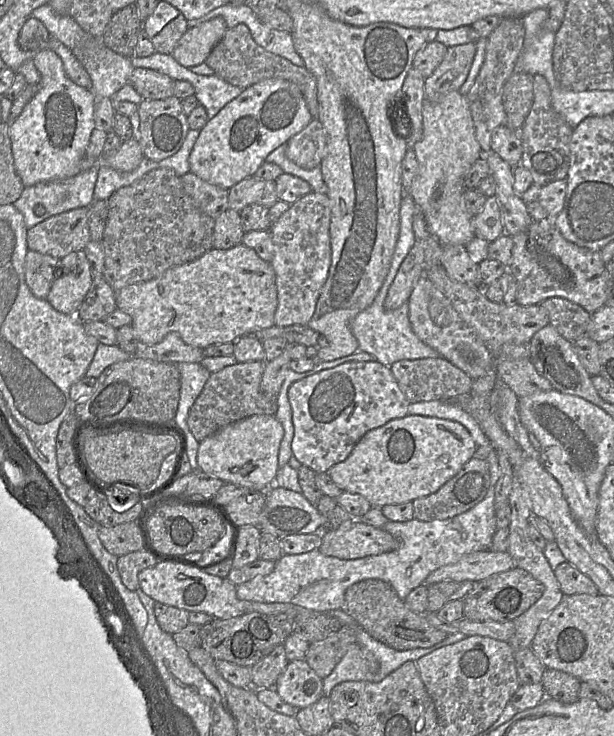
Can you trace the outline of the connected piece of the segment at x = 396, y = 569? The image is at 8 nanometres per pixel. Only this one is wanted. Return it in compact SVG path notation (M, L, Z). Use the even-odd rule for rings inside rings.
M432 400L428 402L412 403L408 406L407 414L436 417L458 422L469 431L477 448L485 447L489 449L487 463L490 473L490 484L484 499L467 512L445 520L435 520L431 522L422 522L416 519L406 522L387 521L383 529L399 542L399 547L392 552L352 560L342 560L325 556L318 549L296 555L283 554L276 561L275 567L271 573L257 576L236 586L237 597L240 600L260 603L290 603L316 612L329 612L341 609L344 603L344 595L348 587L354 583L367 579L381 580L390 584L399 598L404 600L413 589L422 585L426 577L438 568L454 563L470 553L490 549L494 534L497 531L494 501L495 486L500 477L497 451L492 447L479 423L458 402Z

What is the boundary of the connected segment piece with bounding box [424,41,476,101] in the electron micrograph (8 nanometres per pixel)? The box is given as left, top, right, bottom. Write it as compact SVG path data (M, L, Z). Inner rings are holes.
M475 41L447 47L441 63L425 80L424 98L436 101L450 91L459 91L476 54Z

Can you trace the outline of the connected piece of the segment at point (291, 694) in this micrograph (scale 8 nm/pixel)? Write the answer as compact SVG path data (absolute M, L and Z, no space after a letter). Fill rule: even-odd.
M305 659L288 662L274 688L283 701L297 709L308 707L324 696L322 679Z

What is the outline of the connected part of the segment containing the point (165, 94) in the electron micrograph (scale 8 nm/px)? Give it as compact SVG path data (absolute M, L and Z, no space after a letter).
M134 68L129 83L144 100L162 100L174 96L174 80L157 70Z

